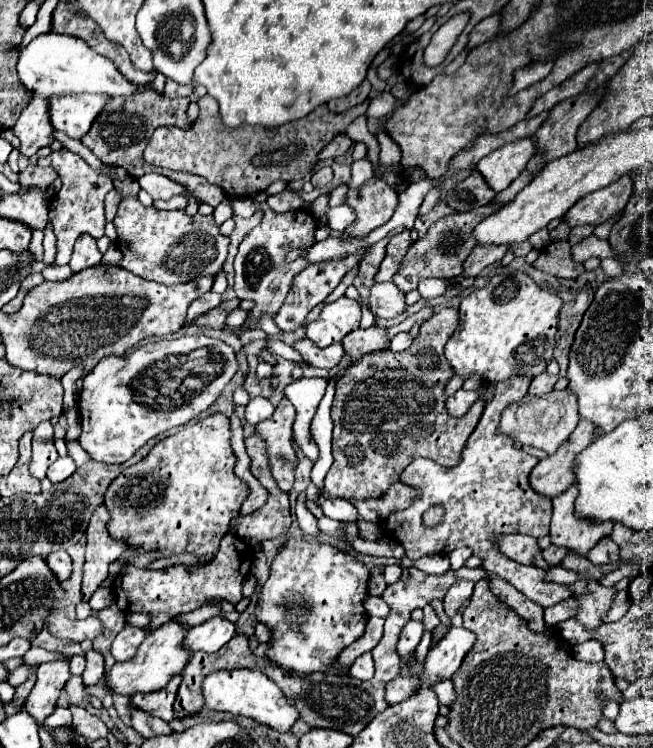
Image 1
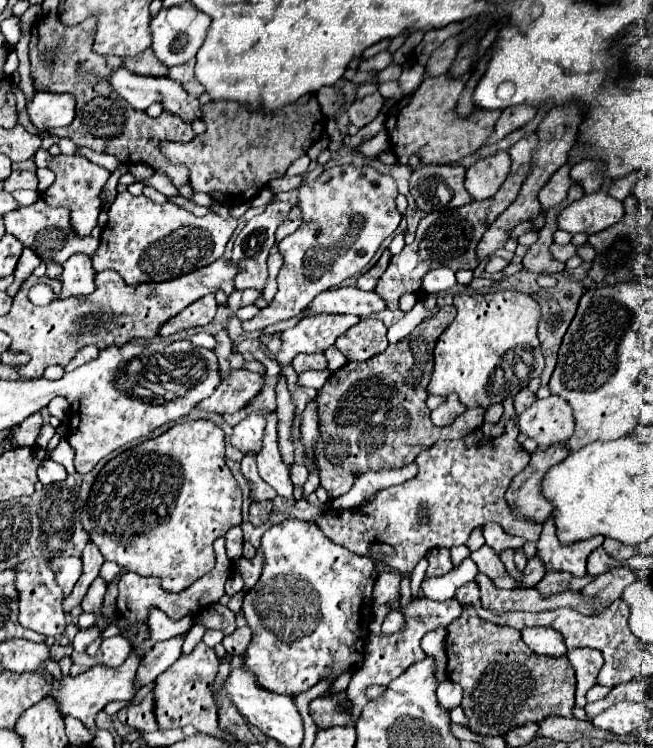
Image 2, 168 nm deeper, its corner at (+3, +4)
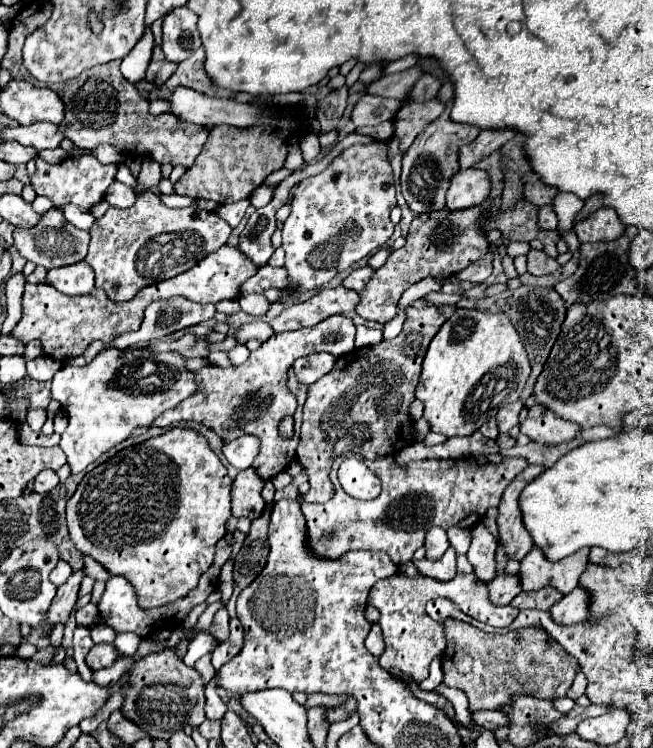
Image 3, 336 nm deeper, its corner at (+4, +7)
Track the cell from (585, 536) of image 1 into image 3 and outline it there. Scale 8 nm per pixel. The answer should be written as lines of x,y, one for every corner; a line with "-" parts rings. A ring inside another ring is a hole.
534,547
522,561
520,561
520,587
522,591
540,591
542,587
556,587
562,595
568,595
574,587
578,587
578,579
588,565
588,551
580,549
574,555
550,563
542,555
538,547

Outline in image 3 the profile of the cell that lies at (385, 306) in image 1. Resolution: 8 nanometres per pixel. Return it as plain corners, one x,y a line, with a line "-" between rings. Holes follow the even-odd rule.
346,287
336,289
322,289
314,297
296,303
292,307
286,307
276,319
272,319
268,325
272,331
284,333
284,331
296,331
300,327
312,327
326,317
342,315
348,311
354,311
356,303
360,301
356,291
350,291

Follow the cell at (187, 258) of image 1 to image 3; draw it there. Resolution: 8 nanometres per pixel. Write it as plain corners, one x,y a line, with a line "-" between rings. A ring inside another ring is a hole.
146,191
130,209
110,207
102,219
94,221
86,263
96,273
96,287
104,289
112,301
124,303
142,287
172,279
194,267
220,249
228,241
230,231
232,227
210,211
196,207
168,209
152,191

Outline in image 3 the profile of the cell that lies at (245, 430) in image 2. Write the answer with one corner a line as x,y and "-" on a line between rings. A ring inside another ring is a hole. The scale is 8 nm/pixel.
242,435
240,439
224,445
224,457
228,459
228,463
232,467
236,467
238,471
244,471
244,469
252,467
252,461
254,461
258,449
260,449
260,441
256,437

